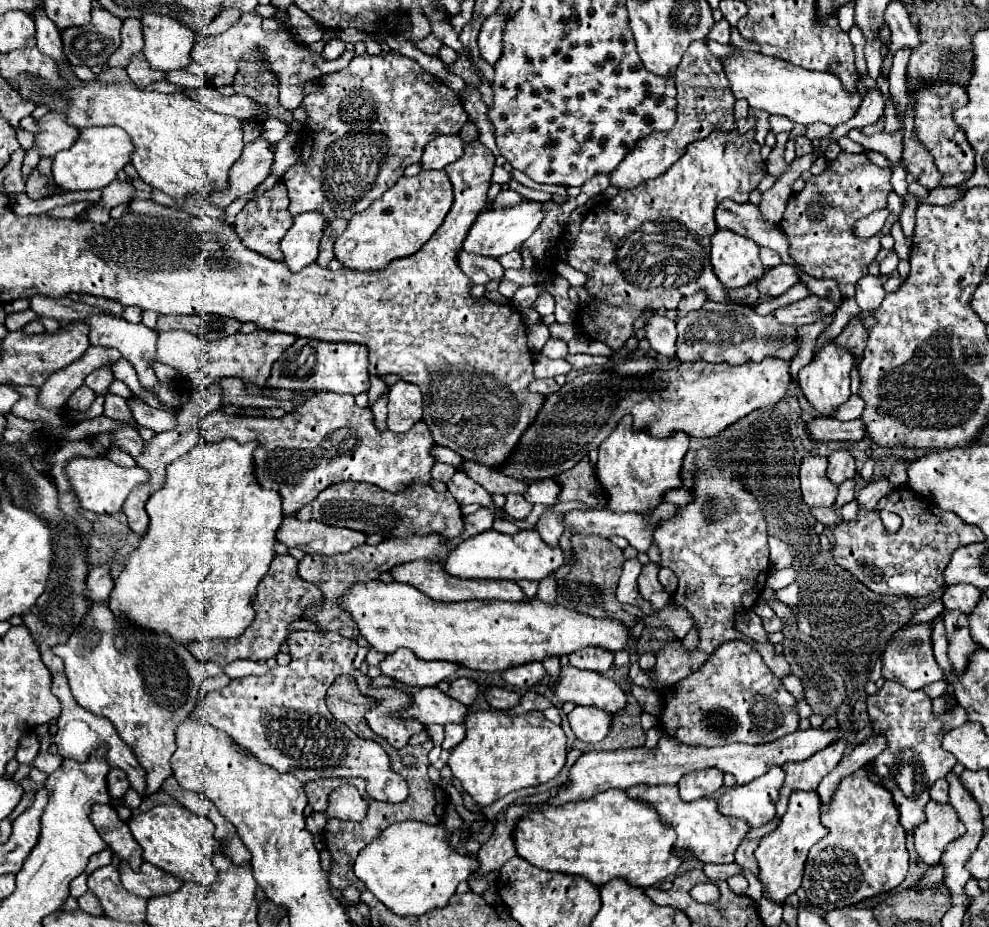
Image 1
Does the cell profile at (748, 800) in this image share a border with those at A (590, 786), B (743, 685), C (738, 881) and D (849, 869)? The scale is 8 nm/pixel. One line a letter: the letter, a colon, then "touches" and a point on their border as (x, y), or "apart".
A: touches (760, 776)
B: apart
C: apart
D: apart

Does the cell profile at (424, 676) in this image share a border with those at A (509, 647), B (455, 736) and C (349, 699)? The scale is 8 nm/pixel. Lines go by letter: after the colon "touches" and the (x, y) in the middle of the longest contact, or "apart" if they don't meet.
A: touches (422, 658)
B: apart
C: apart

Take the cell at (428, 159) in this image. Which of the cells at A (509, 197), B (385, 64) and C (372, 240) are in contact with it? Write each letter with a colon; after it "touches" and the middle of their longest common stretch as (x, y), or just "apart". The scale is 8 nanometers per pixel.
A: apart
B: touches (431, 141)
C: touches (433, 170)

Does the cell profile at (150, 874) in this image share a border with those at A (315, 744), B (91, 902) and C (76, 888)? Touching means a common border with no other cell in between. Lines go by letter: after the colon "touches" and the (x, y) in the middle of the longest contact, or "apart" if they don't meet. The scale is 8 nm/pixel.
A: apart
B: apart
C: apart

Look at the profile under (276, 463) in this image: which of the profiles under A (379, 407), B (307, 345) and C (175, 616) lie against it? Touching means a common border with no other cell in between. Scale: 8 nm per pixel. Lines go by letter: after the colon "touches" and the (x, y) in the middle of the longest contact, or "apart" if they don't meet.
A: touches (374, 422)
B: touches (335, 392)
C: touches (253, 467)

